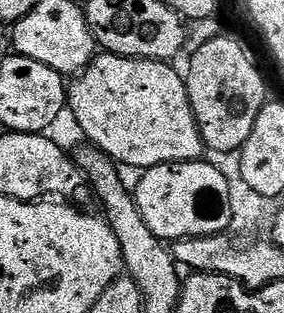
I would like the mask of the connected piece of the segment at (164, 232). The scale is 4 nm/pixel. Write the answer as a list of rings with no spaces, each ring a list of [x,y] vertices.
[[[208,160],[152,166],[139,176],[140,183],[134,186],[138,212],[142,212],[142,220],[146,220],[150,232],[165,243],[223,234],[231,227],[232,182]]]

